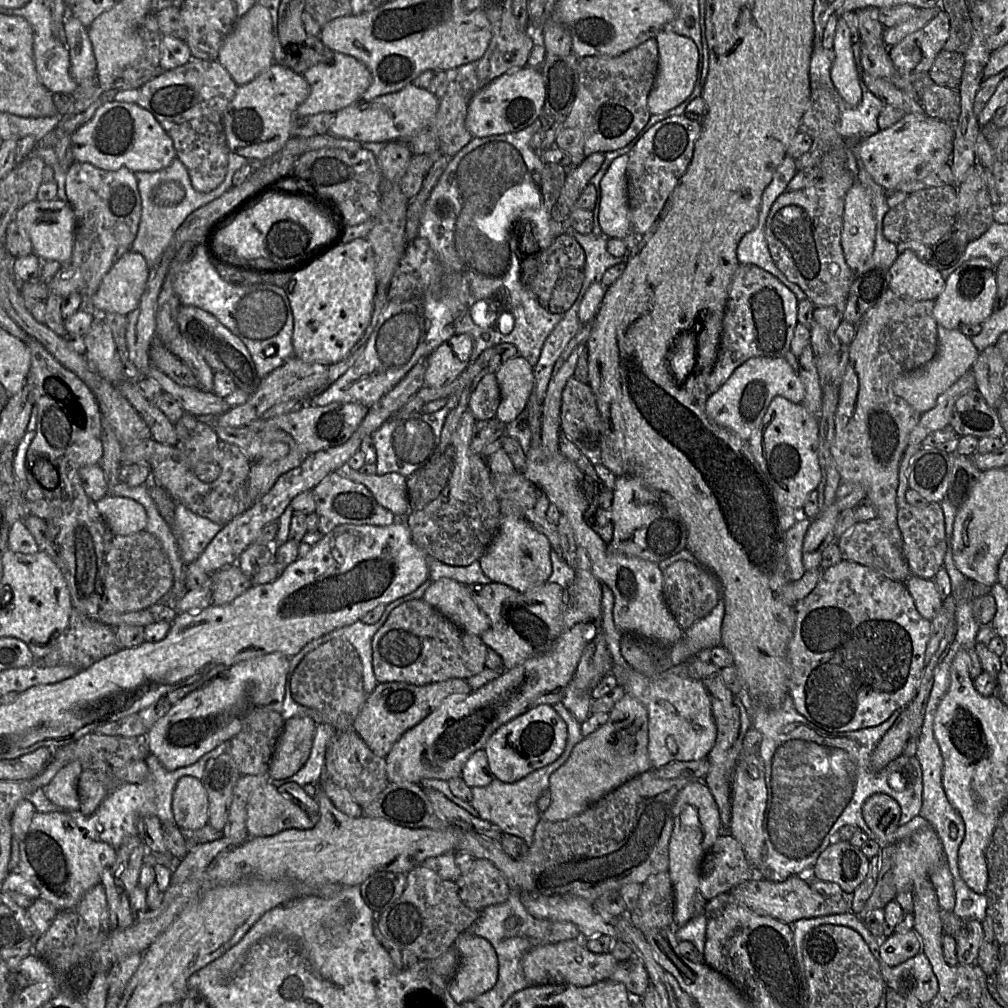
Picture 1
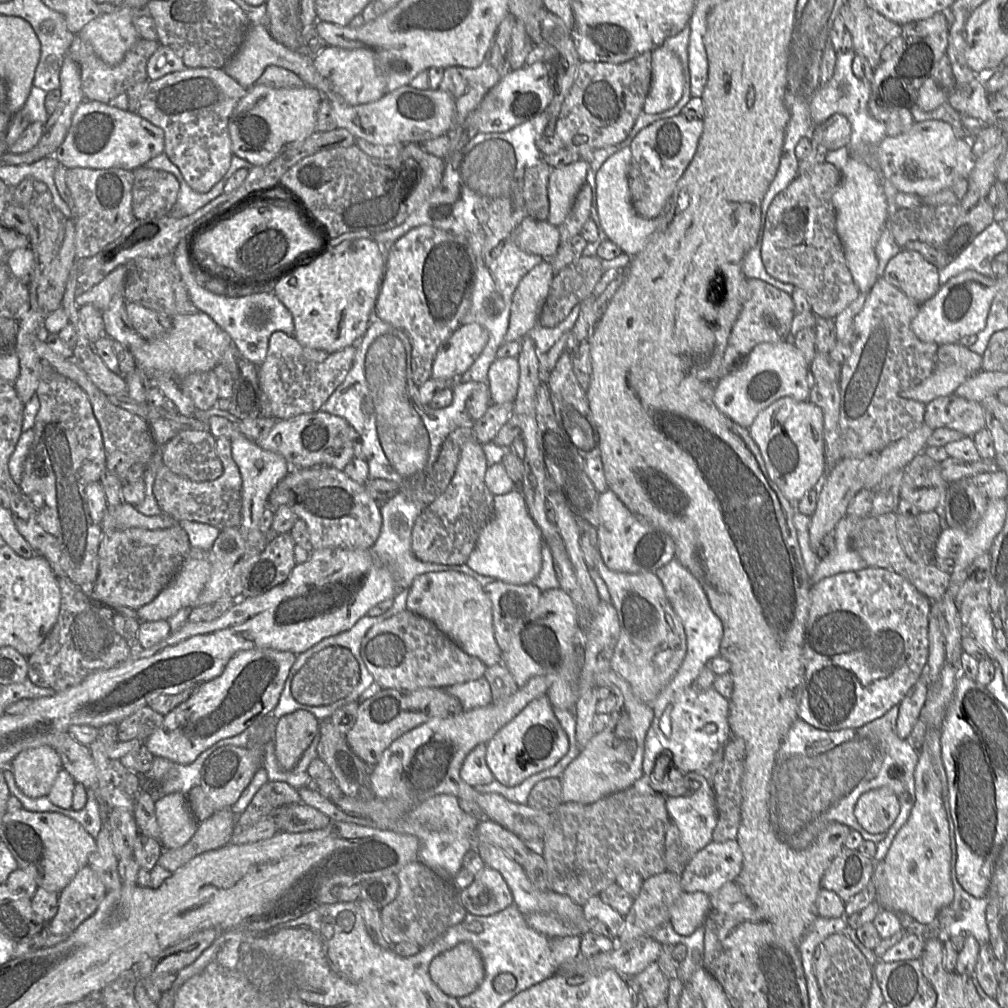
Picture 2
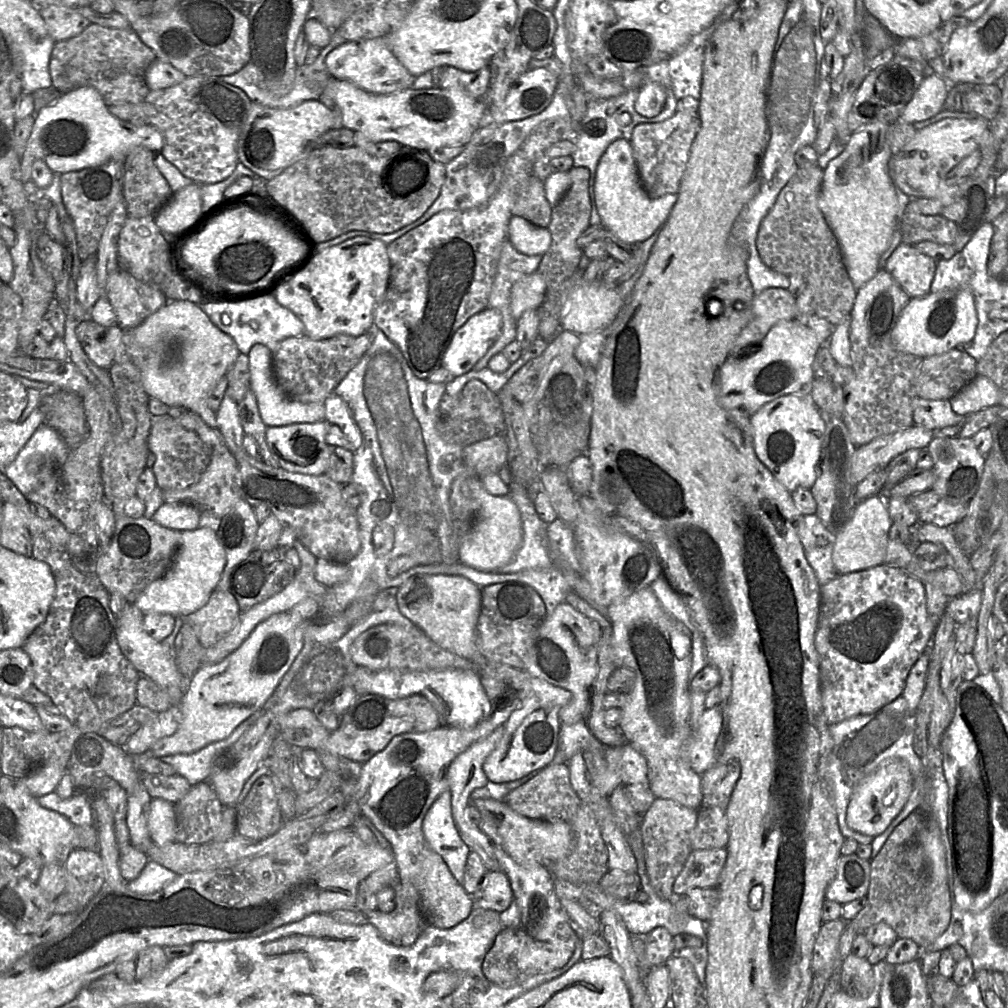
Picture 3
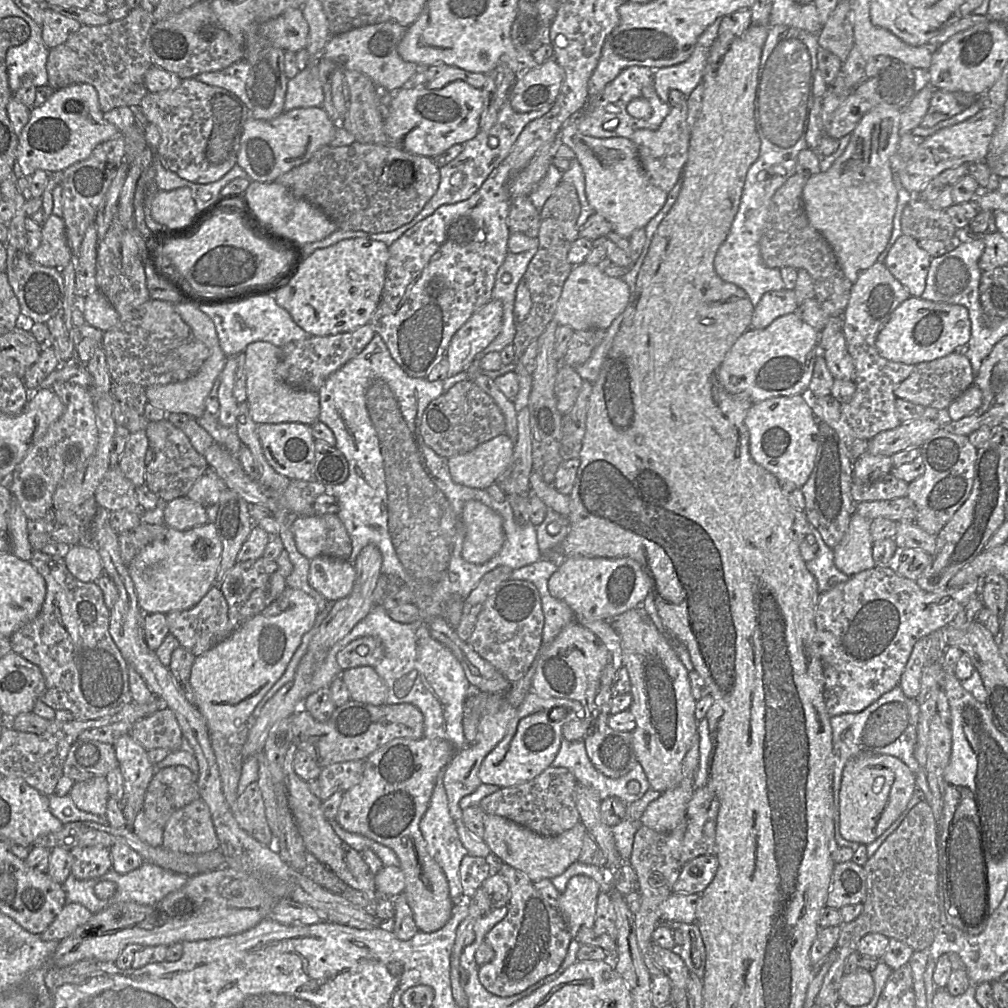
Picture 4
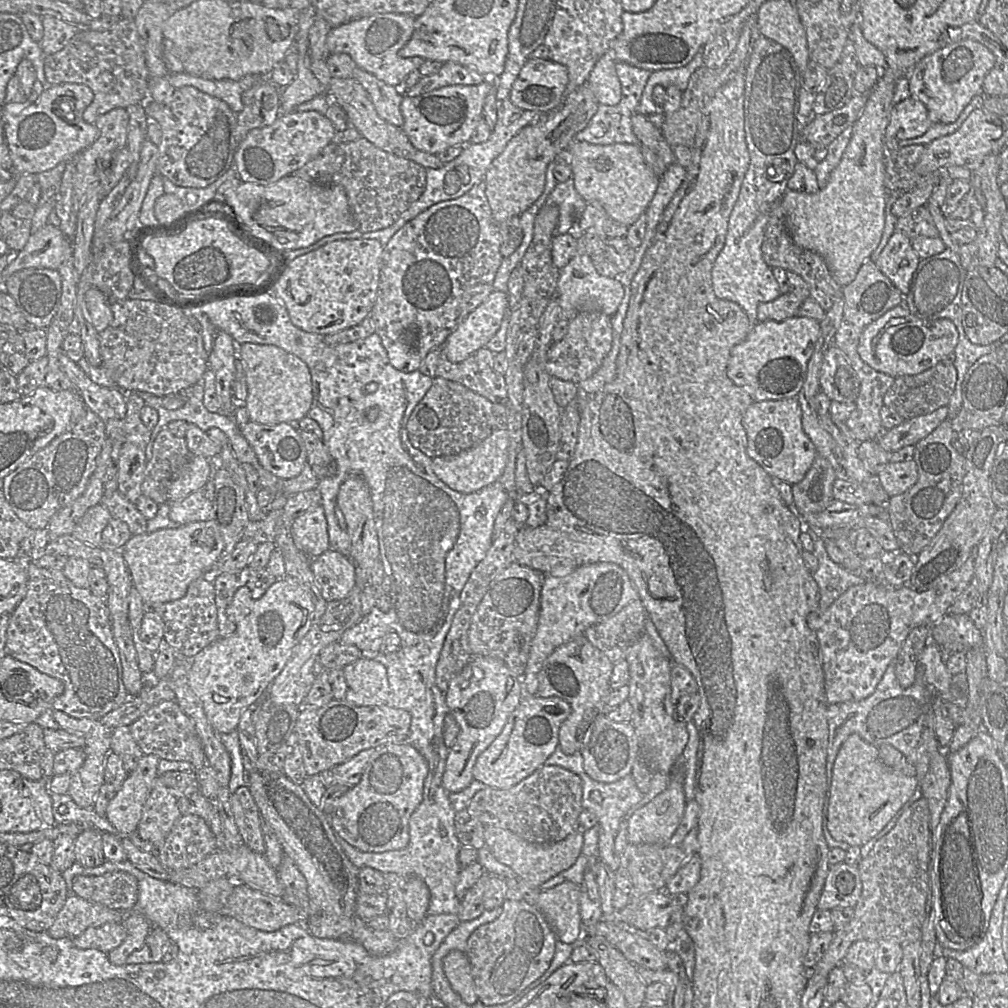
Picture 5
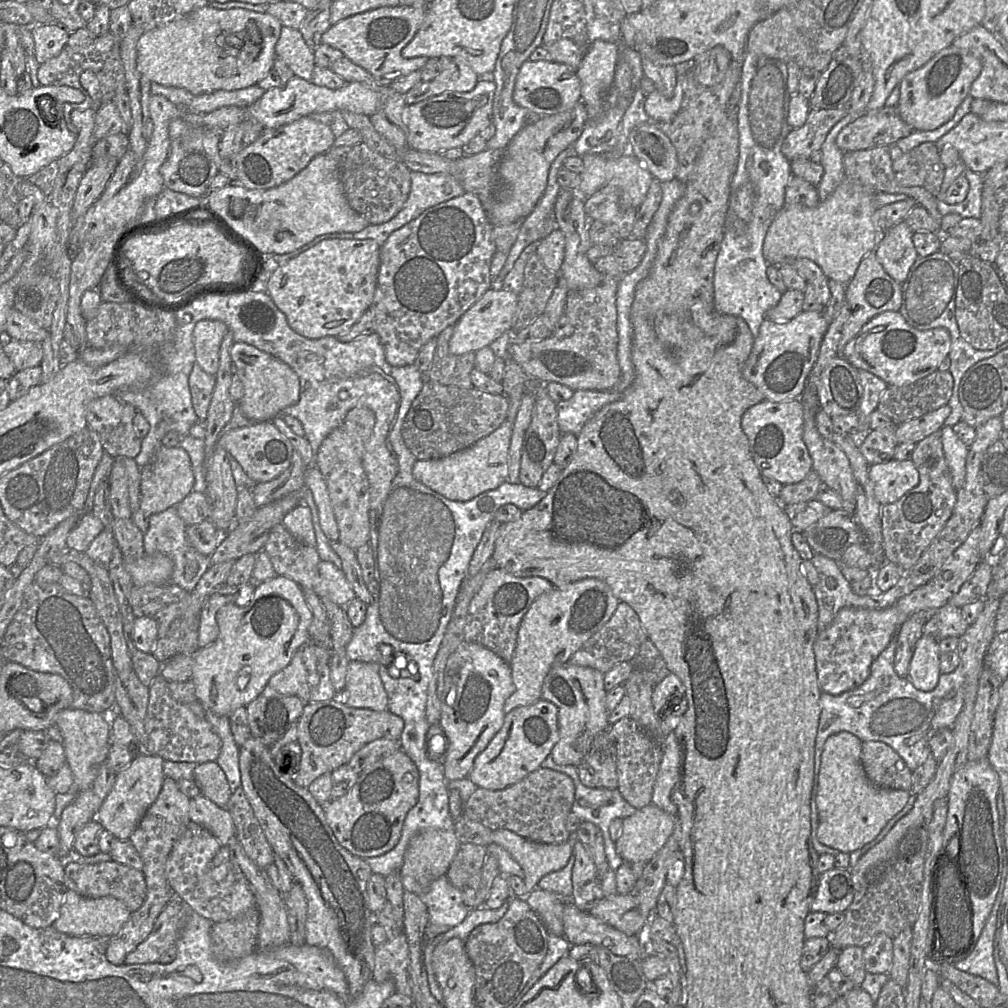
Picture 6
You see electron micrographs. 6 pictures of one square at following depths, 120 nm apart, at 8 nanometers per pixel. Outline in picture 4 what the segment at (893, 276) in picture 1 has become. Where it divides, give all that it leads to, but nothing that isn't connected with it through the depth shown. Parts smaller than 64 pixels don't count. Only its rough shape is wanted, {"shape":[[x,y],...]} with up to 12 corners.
{"shape":[[901,235],[883,264],[921,298],[931,259]]}

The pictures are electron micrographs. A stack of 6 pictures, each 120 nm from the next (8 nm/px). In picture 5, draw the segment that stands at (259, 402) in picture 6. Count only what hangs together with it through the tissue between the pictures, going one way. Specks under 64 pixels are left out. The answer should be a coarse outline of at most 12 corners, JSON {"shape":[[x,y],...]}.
{"shape":[[269,344],[238,348],[252,422],[295,424],[309,368]]}

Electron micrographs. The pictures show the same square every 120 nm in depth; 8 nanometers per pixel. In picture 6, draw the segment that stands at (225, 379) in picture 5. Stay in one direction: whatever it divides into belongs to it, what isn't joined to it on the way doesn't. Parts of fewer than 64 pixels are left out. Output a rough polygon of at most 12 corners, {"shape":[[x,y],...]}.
{"shape":[[220,320],[193,330],[196,362],[213,376],[228,330]]}

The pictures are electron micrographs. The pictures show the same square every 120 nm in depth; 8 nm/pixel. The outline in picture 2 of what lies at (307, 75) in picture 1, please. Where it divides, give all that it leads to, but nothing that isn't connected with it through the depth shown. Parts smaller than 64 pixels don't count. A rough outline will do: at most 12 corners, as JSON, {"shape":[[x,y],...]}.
{"shape":[[326,46],[318,73],[350,105],[374,102],[386,80],[369,49]]}

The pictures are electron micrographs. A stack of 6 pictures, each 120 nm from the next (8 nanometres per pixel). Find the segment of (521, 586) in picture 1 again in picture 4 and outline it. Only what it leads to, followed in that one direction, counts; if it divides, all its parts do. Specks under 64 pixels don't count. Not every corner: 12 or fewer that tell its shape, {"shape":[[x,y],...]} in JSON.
{"shape":[[469,500],[462,557],[486,563],[505,540],[501,515]]}

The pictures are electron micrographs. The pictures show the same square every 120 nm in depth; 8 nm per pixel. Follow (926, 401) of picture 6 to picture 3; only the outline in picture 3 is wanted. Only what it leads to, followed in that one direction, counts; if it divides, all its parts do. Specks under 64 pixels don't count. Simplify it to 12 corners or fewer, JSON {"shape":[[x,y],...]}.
{"shape":[[953,348],[924,358],[914,396],[951,400],[977,375]]}

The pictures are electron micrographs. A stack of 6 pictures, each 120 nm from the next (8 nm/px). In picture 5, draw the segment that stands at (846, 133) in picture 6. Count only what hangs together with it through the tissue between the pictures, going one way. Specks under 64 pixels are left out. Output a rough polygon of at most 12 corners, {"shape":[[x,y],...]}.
{"shape":[[895,104],[885,141],[922,136],[932,125],[926,106]]}

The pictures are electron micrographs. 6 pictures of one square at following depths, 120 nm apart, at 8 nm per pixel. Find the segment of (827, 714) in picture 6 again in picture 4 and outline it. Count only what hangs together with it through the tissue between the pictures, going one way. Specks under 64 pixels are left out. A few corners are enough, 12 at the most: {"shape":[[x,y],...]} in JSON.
{"shape":[[899,685],[830,718],[834,830],[849,760],[890,755],[915,774],[917,701]]}

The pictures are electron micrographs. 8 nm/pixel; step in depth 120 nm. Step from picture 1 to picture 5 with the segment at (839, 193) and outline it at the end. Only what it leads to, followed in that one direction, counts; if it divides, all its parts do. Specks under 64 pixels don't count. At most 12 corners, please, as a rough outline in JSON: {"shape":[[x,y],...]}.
{"shape":[[780,199],[762,243],[769,267],[800,275],[824,311],[842,288],[824,258],[794,243]]}

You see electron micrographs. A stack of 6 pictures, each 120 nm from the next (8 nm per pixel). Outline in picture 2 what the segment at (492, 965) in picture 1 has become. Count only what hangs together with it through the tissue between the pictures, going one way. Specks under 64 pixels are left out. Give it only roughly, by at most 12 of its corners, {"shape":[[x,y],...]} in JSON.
{"shape":[[470,942],[435,957],[432,981],[456,999],[474,992],[484,962]]}

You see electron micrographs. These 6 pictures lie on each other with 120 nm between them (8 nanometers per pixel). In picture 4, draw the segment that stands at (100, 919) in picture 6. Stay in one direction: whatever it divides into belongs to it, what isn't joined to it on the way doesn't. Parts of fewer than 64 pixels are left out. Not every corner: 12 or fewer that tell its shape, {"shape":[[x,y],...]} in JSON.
{"shape":[[67,903],[48,929],[45,941],[60,942],[93,914]]}

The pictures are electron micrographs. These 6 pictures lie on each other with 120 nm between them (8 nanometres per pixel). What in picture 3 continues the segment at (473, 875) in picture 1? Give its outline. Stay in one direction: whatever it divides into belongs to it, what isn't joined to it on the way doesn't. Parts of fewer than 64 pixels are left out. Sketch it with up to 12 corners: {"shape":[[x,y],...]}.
{"shape":[[488,871],[473,908],[505,911],[513,902],[509,879]]}

